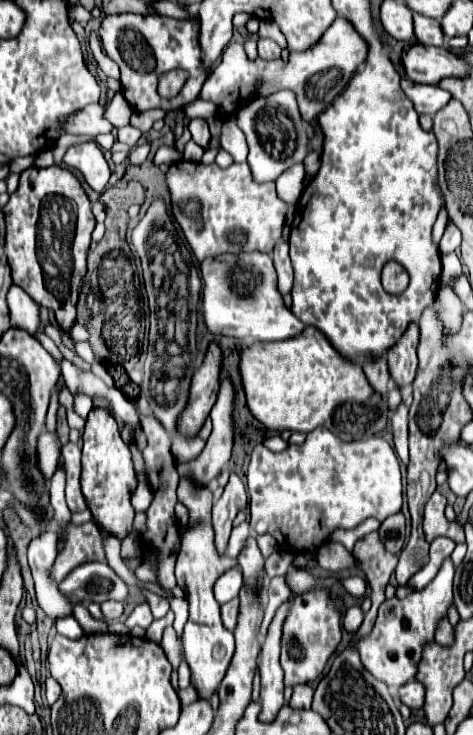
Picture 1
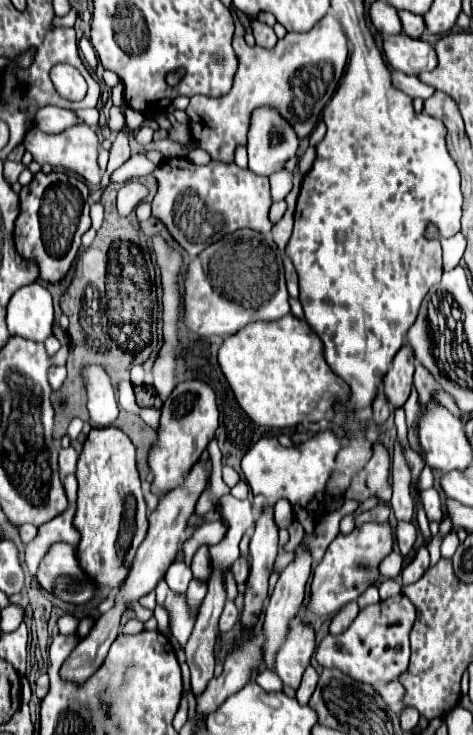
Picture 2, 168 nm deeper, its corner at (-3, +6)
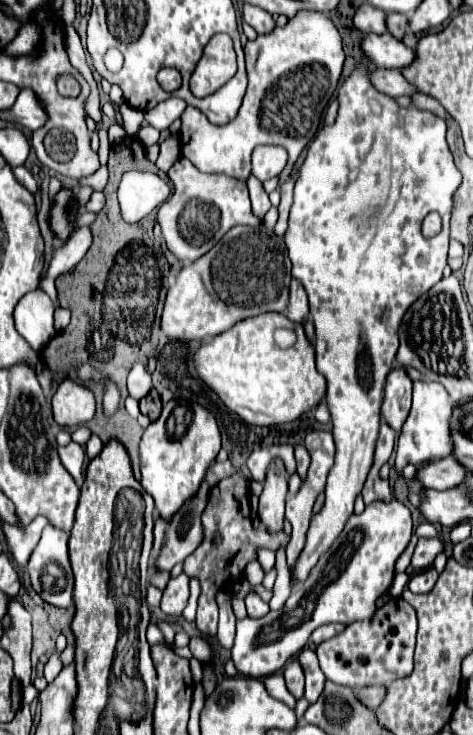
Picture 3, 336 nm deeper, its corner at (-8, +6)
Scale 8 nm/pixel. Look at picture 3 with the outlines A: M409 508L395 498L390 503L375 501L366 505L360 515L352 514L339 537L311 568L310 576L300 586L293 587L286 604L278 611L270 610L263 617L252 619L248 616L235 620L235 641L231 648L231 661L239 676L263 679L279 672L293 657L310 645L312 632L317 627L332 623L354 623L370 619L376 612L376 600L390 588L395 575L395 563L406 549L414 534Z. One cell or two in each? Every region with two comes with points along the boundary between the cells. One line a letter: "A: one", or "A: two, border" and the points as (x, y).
A: one

